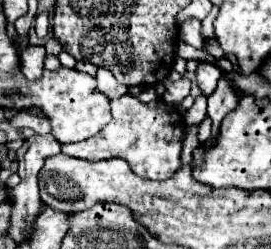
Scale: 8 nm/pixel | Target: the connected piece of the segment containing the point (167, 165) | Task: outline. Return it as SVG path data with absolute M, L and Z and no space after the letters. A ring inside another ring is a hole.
M123 95L111 101L113 119L97 137L91 137L81 143L67 143L61 145L65 155L75 155L83 159L107 159L107 157L120 157L125 159L129 166L139 177L145 179L161 179L173 175L179 169L179 147L183 135L183 117L181 113L163 101L141 103L131 95Z

